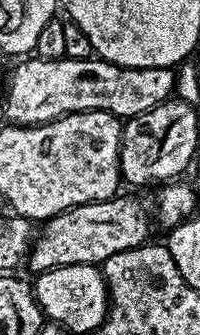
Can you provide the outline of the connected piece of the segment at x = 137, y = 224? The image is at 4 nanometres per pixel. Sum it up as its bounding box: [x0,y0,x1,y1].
[26,198,149,273]

